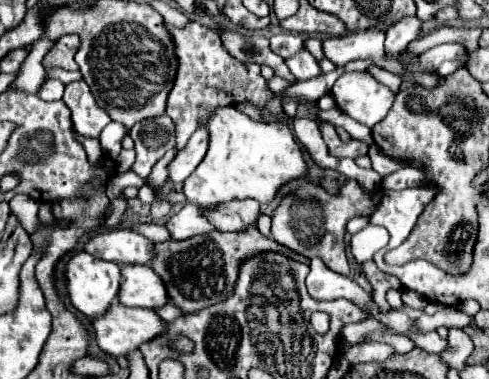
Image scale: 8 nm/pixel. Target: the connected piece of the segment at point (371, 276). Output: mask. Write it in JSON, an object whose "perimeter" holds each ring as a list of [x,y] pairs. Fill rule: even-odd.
{"perimeter":[[[368,261],[368,263],[362,263],[362,271],[366,273],[366,279],[370,281],[374,293],[372,298],[382,311],[390,310],[390,305],[386,300],[386,293],[390,289],[402,289],[402,283],[396,279],[396,277],[390,277],[386,273],[382,273],[374,261]]]}

